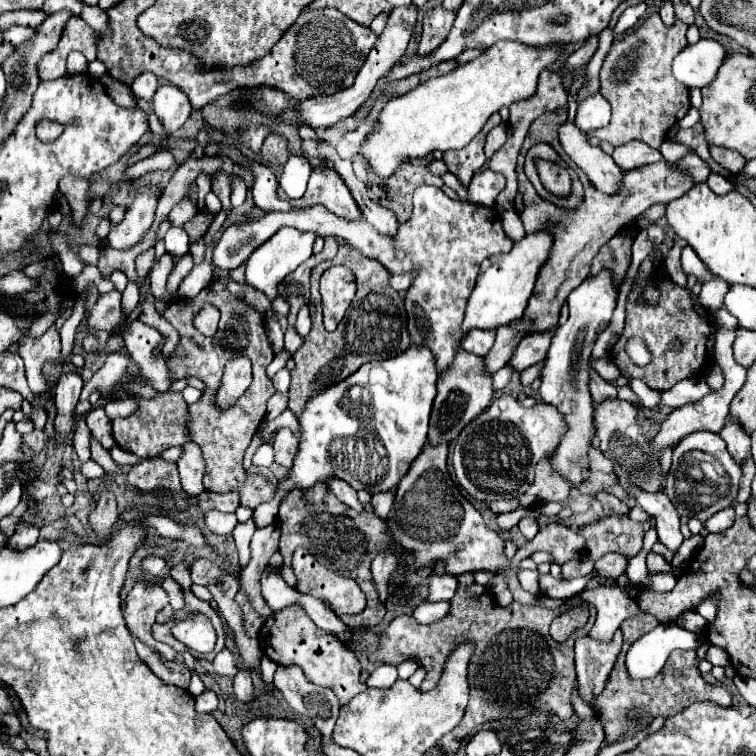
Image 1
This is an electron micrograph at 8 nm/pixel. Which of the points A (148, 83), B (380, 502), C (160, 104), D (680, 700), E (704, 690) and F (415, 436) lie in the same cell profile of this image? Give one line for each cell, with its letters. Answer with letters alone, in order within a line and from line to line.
A
B
C
D E
F

